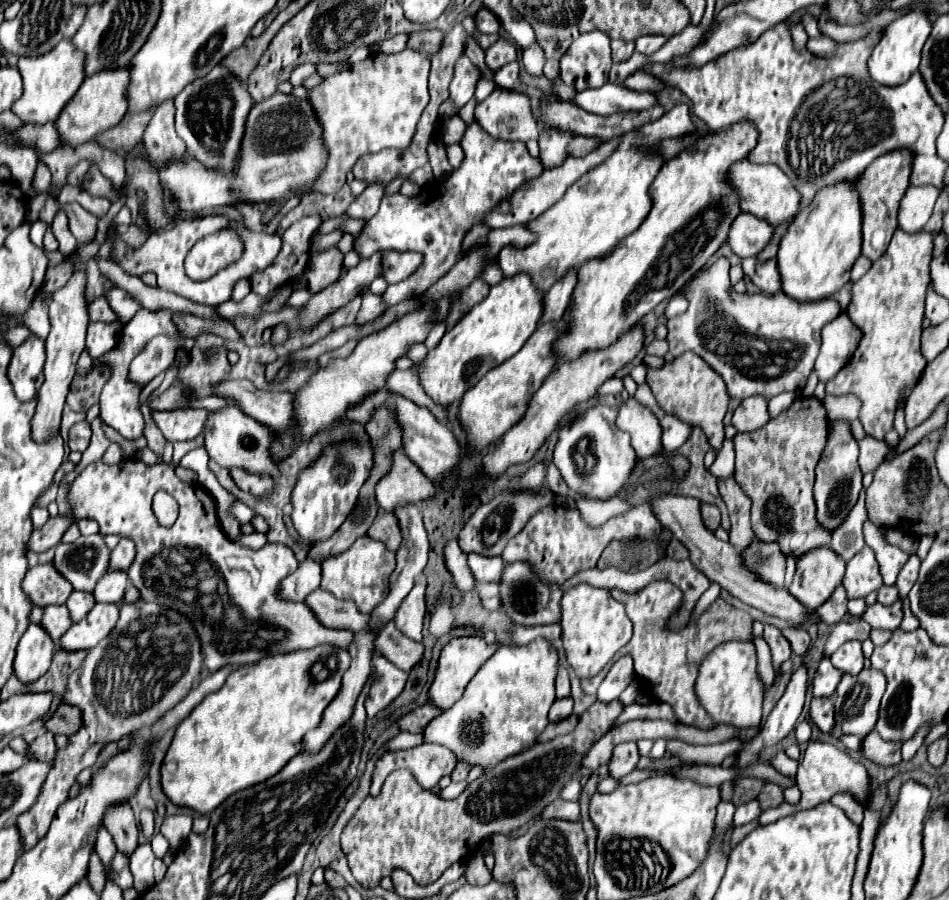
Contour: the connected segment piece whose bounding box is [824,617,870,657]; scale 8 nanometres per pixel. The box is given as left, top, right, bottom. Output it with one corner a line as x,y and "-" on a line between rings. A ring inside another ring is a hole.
858,617
858,619
852,619
852,621
840,621
834,625
832,633
828,635
826,639
826,645
824,645
824,657
830,657
842,643
846,641
864,641
870,637
870,625

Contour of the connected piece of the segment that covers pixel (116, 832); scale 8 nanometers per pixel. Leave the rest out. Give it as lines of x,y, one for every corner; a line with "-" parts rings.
120,805
120,809
112,809
112,813
108,813
106,829
112,835
116,849
130,857
138,847
138,827
130,805

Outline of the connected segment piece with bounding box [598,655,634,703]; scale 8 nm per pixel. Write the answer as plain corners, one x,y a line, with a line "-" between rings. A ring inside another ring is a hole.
620,657
612,669
608,671
608,675
604,677
602,685
598,687
598,701
602,703
610,703
614,699
620,697
620,693
630,685
630,681
634,679
634,669
632,669
632,657

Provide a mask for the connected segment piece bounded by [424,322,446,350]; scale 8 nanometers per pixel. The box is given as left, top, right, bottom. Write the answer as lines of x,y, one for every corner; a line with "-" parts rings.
438,322
432,325
432,329
430,330
428,337
426,338
426,341
424,342
428,350
434,348
439,343
445,331
446,331
445,322

